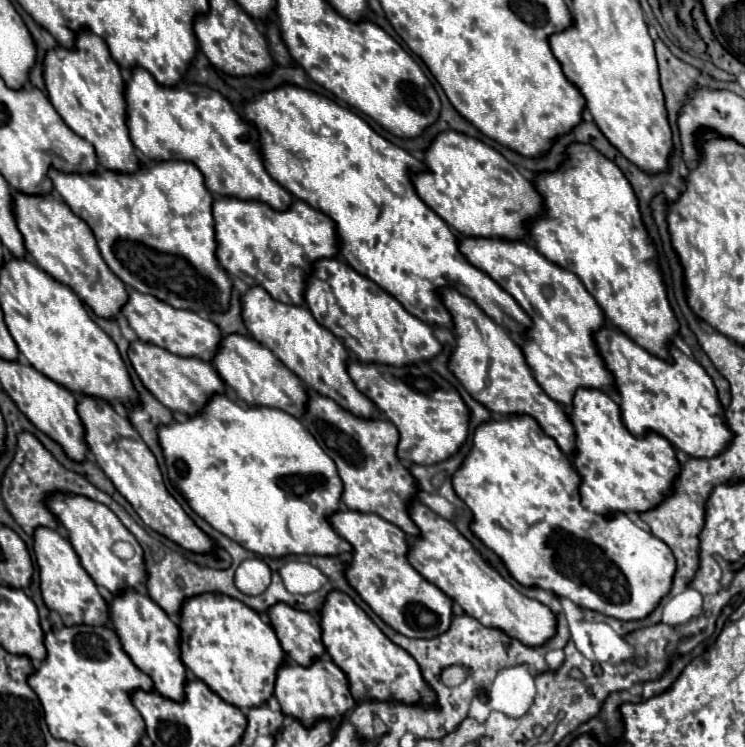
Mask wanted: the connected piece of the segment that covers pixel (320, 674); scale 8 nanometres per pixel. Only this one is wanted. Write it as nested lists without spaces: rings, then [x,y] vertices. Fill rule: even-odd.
[[[323,654],[323,660],[313,658],[309,666],[285,662],[277,672],[275,698],[279,700],[283,714],[299,718],[305,726],[311,726],[315,720],[321,718],[335,718],[337,714],[345,714],[355,704],[345,674],[333,664],[333,660],[329,660],[329,654]]]

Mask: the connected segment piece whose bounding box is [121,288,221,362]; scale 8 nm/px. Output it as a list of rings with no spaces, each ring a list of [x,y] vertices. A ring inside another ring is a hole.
[[[133,288],[129,290],[129,298],[121,308],[121,314],[127,318],[129,326],[135,330],[139,340],[165,348],[177,356],[197,356],[209,362],[221,340],[221,332],[211,320],[205,320],[189,310],[177,310],[171,304],[157,300],[155,296],[145,296]]]

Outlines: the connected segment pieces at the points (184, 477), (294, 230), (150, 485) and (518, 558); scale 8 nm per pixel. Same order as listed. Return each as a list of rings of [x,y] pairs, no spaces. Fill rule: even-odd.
[[[213,394],[197,414],[187,416],[183,422],[173,420],[171,424],[161,424],[157,436],[171,484],[183,492],[183,498],[205,522],[243,548],[269,558],[287,554],[335,556],[339,552],[351,552],[349,542],[327,522],[327,516],[339,508],[343,490],[335,462],[295,416],[279,408],[243,406],[227,394]]]
[[[221,196],[213,200],[213,218],[219,266],[227,274],[241,278],[247,286],[263,286],[283,304],[305,304],[303,290],[311,264],[319,258],[337,256],[333,220],[303,200],[295,200],[287,210],[279,212],[259,200]]]
[[[79,394],[77,414],[85,430],[85,442],[95,456],[99,468],[107,474],[107,478],[123,494],[123,498],[135,508],[141,520],[155,532],[167,536],[169,540],[191,552],[211,552],[213,540],[193,524],[179,502],[167,492],[155,456],[141,440],[137,430],[131,426],[131,422],[125,416],[119,416],[107,400],[89,394]]]
[[[511,414],[511,416],[505,416],[501,420],[487,420],[487,422],[479,424],[475,428],[475,434],[473,434],[473,448],[471,448],[471,452],[463,460],[461,468],[457,468],[457,472],[453,474],[453,490],[469,506],[469,510],[473,514],[471,532],[489,550],[493,550],[501,558],[501,562],[505,564],[509,574],[519,584],[523,584],[523,586],[537,586],[537,588],[549,590],[549,592],[553,592],[557,596],[569,598],[573,604],[581,606],[581,608],[589,608],[589,610],[601,612],[605,616],[613,616],[617,620],[639,620],[639,618],[645,618],[671,588],[671,578],[673,578],[673,572],[675,572],[675,560],[673,560],[673,554],[671,554],[669,546],[665,542],[661,542],[659,538],[655,538],[651,532],[639,528],[631,518],[629,518],[629,522],[625,522],[625,514],[619,514],[619,522],[615,522],[613,516],[597,516],[597,514],[585,510],[581,506],[581,500],[579,500],[579,474],[571,466],[571,460],[557,448],[555,440],[549,438],[531,416]]]

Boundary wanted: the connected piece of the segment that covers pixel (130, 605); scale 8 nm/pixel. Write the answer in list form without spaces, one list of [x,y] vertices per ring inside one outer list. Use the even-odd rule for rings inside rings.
[[[127,588],[111,598],[109,620],[121,640],[121,646],[125,648],[125,652],[129,652],[133,664],[153,680],[155,690],[169,700],[183,700],[183,684],[187,680],[187,668],[179,658],[177,624],[147,594],[133,588]]]

